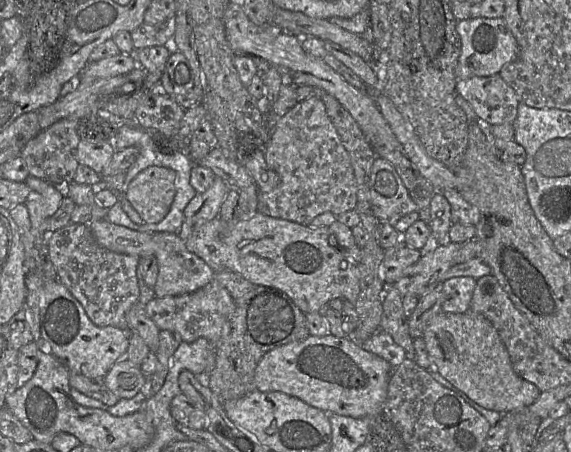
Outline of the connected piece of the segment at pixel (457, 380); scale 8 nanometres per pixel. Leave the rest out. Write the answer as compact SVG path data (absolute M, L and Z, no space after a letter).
M470 310L465 313L447 313L442 311L428 323L427 327L424 330L423 339L426 344L431 364L432 366L435 366L437 368L437 371L440 373L440 375L448 380L452 385L461 390L463 393L465 393L468 398L487 410L497 411L501 414L504 414L515 411L517 409L523 409L533 404L541 393L534 384L522 379L514 372L507 349L500 339L497 330L489 320L487 320L480 314L476 314Z

